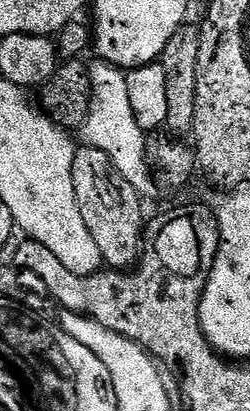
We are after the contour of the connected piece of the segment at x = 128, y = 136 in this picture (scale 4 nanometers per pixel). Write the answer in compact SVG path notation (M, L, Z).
M95 59L95 64L89 65L90 70L90 109L88 118L83 122L80 135L83 136L85 143L91 148L104 150L108 158L116 166L116 170L124 177L138 193L145 193L145 188L152 184L152 172L146 165L145 140L142 127L136 122L132 114L132 102L128 102L128 82L126 81L126 72L121 68L114 67L113 64L106 63L105 60Z

